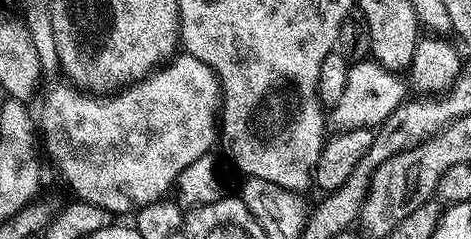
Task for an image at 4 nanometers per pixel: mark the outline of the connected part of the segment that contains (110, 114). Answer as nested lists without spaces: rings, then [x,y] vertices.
[[[185,54],[175,55],[174,59],[169,61],[165,66],[153,72],[151,76],[145,76],[144,79],[139,80],[137,84],[131,84],[128,88],[123,88],[117,94],[107,95],[105,98],[93,94],[83,94],[81,91],[75,90],[73,87],[54,86],[49,89],[50,93],[46,97],[43,95],[42,113],[37,113],[36,120],[40,125],[40,140],[44,145],[44,152],[54,159],[56,167],[62,171],[62,176],[66,179],[67,184],[73,195],[77,199],[84,202],[92,202],[96,206],[104,206],[106,210],[115,214],[121,212],[129,213],[131,210],[137,210],[148,202],[156,202],[163,199],[167,195],[166,192],[175,187],[178,175],[182,173],[186,167],[192,162],[196,162],[199,158],[206,155],[215,147],[216,141],[220,136],[220,109],[222,107],[222,88],[218,85],[218,76],[214,73],[204,62],[200,62],[200,58],[195,56],[187,56]]]

